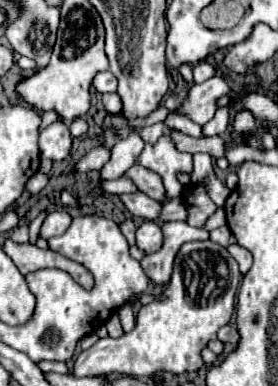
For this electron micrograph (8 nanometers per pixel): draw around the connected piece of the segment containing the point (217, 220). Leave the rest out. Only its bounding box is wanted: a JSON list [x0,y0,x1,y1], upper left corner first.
[205,209,225,231]

